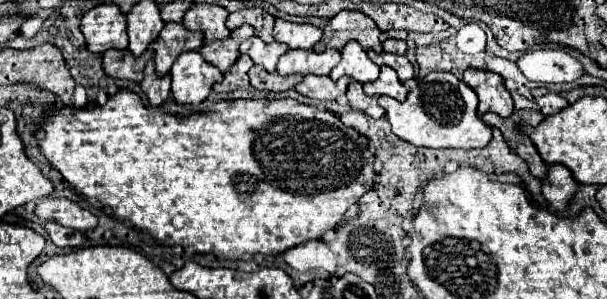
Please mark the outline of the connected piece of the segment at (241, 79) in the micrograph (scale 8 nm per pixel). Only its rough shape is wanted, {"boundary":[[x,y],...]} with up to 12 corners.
{"boundary":[[240,56],[214,92],[248,88],[250,58]]}

